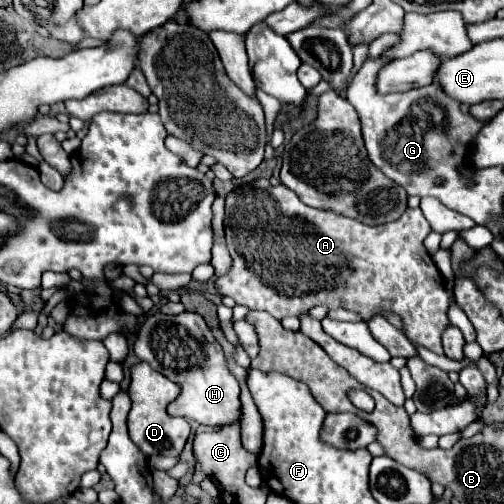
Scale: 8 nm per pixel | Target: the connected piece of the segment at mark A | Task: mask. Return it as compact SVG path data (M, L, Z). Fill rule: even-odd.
M259 179L251 185L231 191L225 207L225 237L233 257L233 267L227 275L215 279L215 287L221 295L233 297L237 305L245 305L255 311L267 311L279 321L289 315L297 317L299 313L317 305L359 311L363 321L371 319L379 309L389 309L401 315L405 321L405 335L411 343L423 345L439 355L443 353L441 333L451 325L447 311L453 303L453 297L445 285L445 277L439 273L433 257L423 245L423 239L431 233L431 227L421 209L407 209L396 221L371 227L333 211L307 207L291 189L285 185L273 187L267 179ZM325 269L333 269L333 283L325 283Z

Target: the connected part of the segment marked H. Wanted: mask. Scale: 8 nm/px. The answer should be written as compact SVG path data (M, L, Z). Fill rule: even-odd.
M153 311L139 323L133 351L141 361L147 361L153 369L181 387L179 397L167 409L169 415L187 417L209 427L223 427L239 421L239 383L227 371L223 349L199 313L185 311L181 315L165 317L161 311Z

